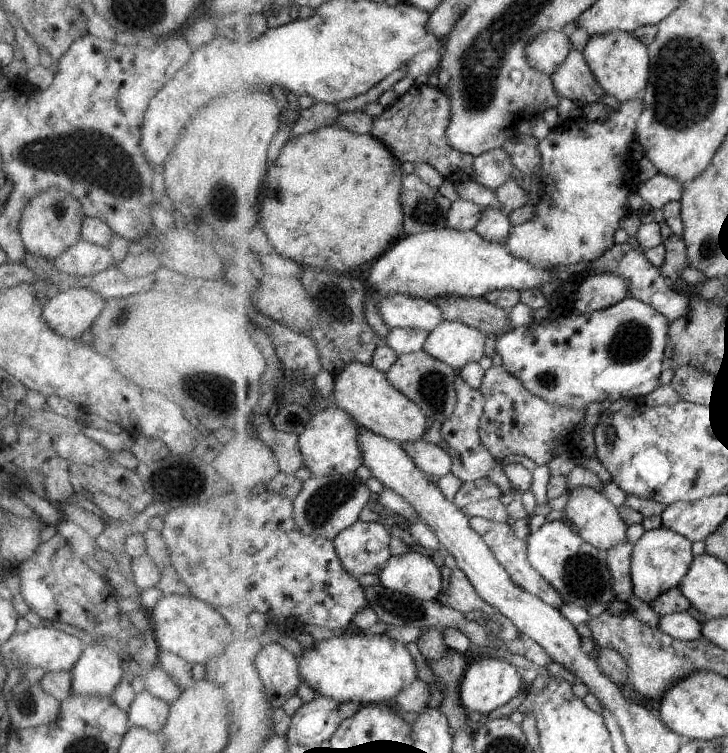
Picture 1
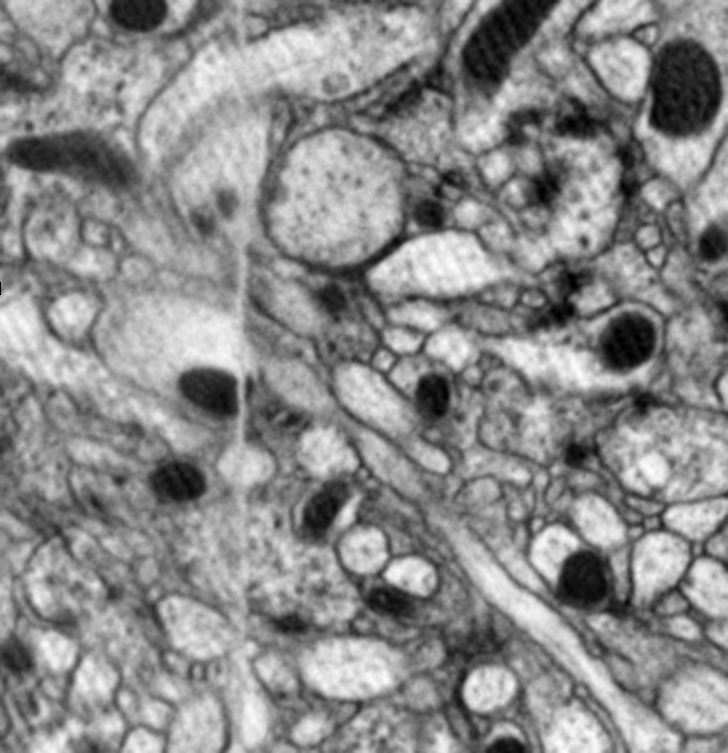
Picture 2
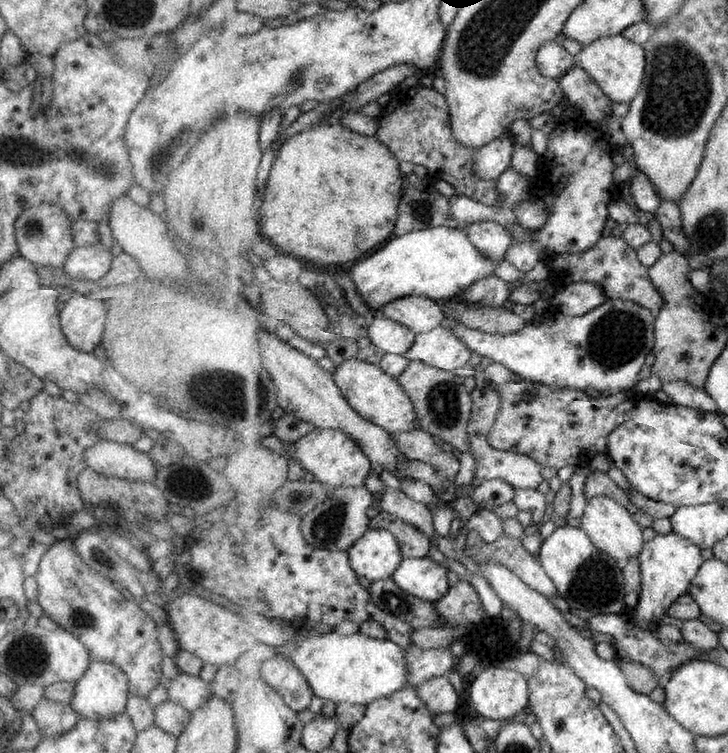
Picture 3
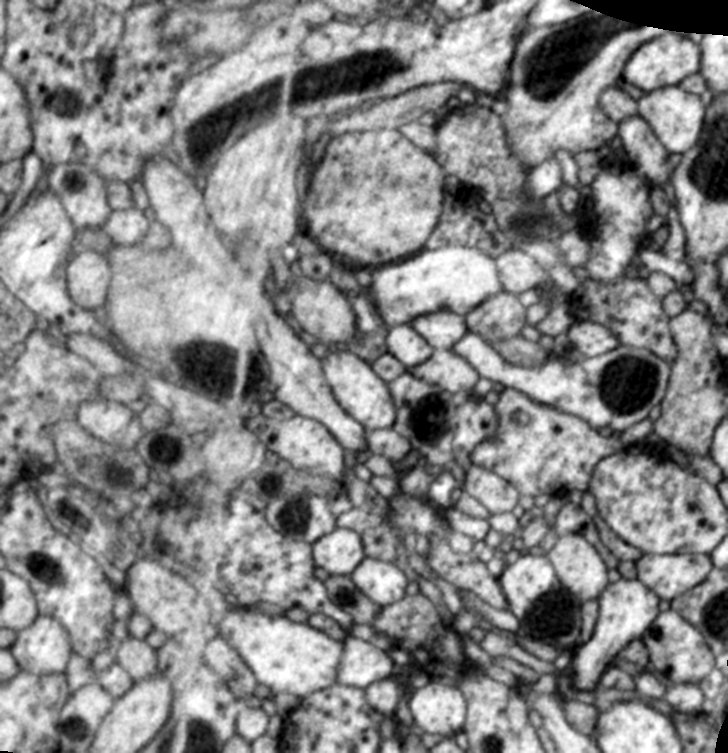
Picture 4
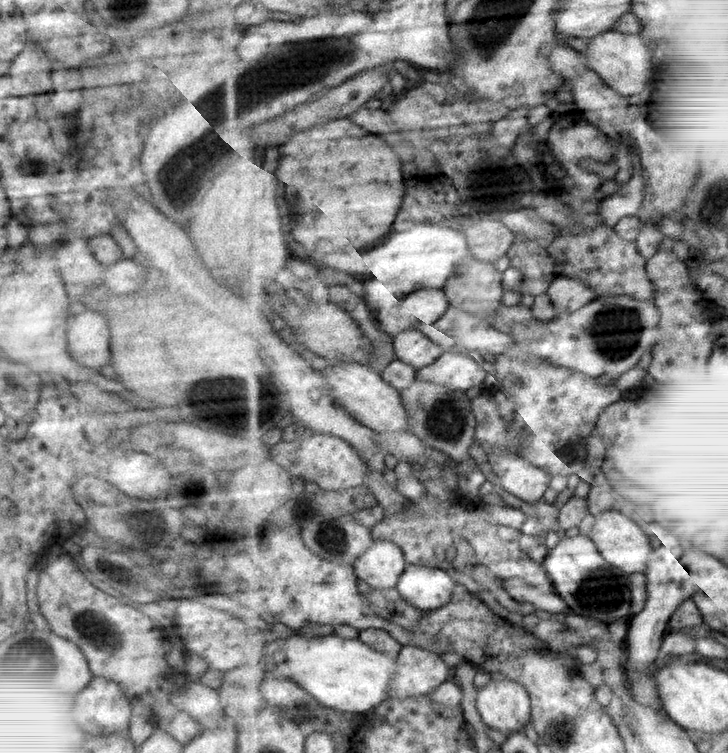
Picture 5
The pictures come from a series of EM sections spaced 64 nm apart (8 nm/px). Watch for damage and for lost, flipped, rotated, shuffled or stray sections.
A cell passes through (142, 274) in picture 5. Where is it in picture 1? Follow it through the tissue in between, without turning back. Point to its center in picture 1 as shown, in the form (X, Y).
(82, 260)

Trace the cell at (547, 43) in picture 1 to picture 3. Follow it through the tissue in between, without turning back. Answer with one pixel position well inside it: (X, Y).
(554, 62)

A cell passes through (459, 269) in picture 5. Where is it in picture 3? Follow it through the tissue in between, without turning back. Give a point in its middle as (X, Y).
(492, 292)

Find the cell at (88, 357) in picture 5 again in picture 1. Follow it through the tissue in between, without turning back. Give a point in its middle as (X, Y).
(69, 314)

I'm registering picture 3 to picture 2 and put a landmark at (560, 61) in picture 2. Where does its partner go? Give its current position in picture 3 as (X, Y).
(550, 59)

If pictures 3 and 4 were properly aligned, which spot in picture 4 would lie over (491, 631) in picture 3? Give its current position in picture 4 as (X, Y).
(439, 644)

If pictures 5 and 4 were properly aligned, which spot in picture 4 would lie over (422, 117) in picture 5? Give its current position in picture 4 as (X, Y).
(472, 141)

